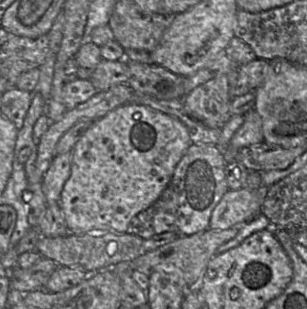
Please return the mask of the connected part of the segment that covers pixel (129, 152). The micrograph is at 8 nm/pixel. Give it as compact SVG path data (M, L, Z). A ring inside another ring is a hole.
M125 104L95 120L71 151L70 177L58 202L69 233L128 233L132 219L160 198L191 143L188 130L179 119L142 105Z

